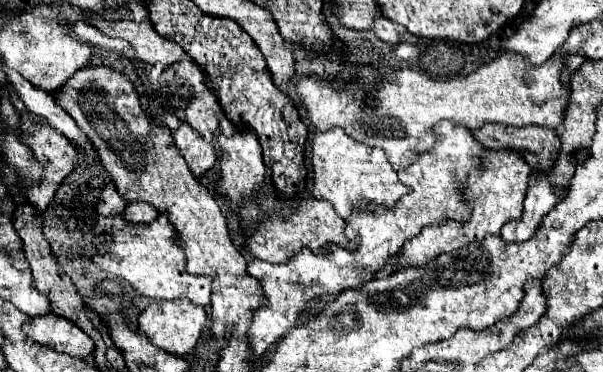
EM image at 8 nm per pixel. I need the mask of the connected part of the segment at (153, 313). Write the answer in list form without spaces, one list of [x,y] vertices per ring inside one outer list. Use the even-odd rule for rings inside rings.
[[[187,298],[161,300],[161,302],[153,302],[151,306],[147,306],[141,312],[141,316],[137,318],[137,322],[139,322],[139,330],[145,332],[155,346],[161,346],[163,350],[167,350],[171,354],[185,356],[195,348],[195,344],[207,324],[207,312],[203,306],[195,306]]]

